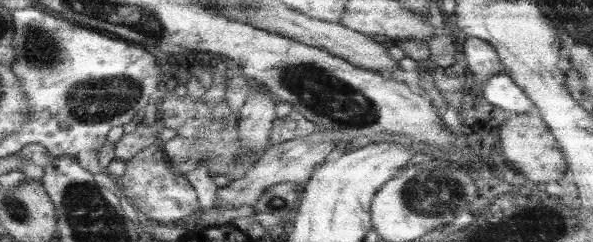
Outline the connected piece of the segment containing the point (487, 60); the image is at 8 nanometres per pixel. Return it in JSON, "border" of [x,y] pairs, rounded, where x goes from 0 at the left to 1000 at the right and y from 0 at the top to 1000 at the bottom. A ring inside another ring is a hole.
{"border":[[[786,153],[779,182],[784,277],[793,289],[799,343],[813,347],[825,314],[848,298],[836,211],[806,157]]]}

